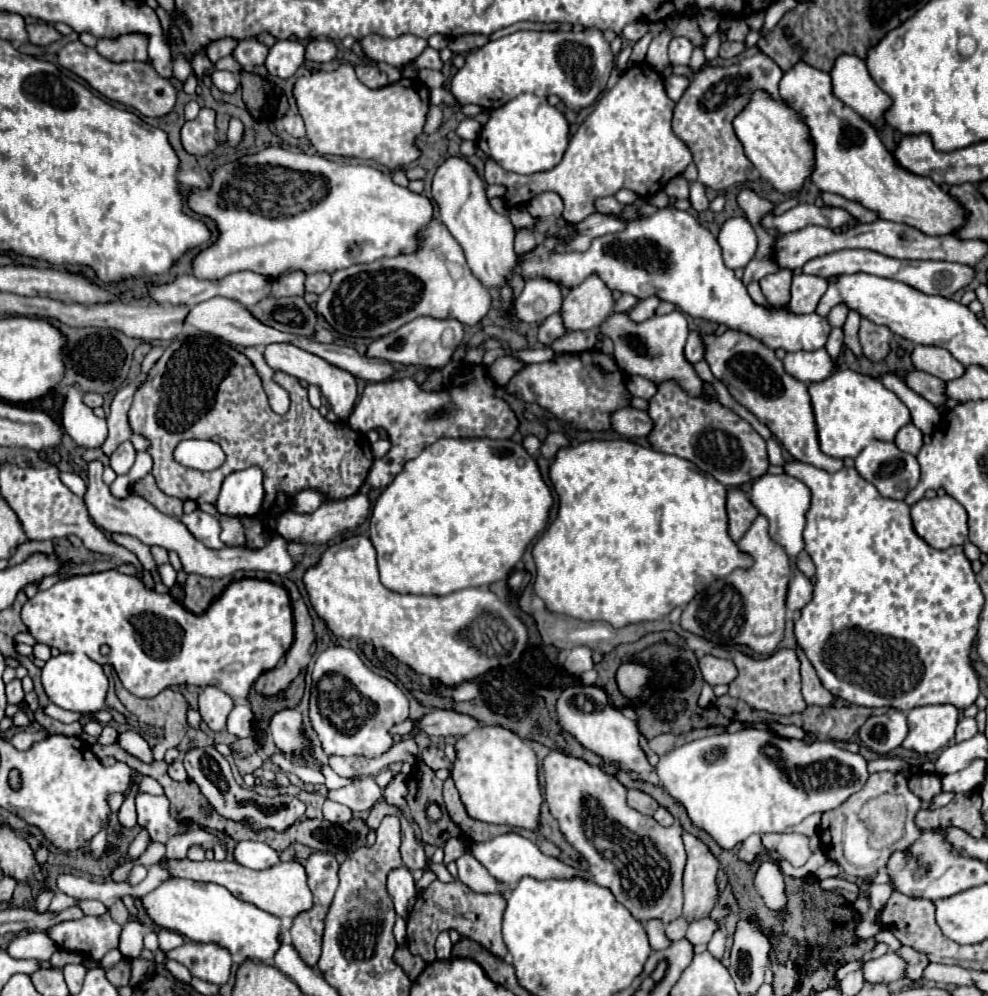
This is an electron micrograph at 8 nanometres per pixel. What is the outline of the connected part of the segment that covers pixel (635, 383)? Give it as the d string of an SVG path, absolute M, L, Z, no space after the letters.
M634 375L629 377L627 381L628 391L636 397L648 400L656 393L656 385L650 380Z

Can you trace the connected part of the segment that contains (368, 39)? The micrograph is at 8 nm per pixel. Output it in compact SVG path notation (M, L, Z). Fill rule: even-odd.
M370 34L360 40L360 46L372 60L404 68L410 62L410 58L414 60L428 44L424 38L410 34L398 36L394 40L386 40L384 36Z

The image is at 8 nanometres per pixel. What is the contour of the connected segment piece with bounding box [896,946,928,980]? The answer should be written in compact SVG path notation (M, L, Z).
M902 946L896 950L896 954L906 962L906 978L910 980L920 980L922 978L922 970L928 964L928 958L916 950L912 950L910 946Z

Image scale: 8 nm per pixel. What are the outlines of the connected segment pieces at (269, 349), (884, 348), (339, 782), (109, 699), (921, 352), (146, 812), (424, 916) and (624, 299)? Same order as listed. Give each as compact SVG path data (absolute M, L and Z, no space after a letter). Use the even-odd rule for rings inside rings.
M290 342L268 344L264 350L264 358L270 364L270 368L274 368L274 370L286 372L298 380L308 382L308 384L318 384L322 388L324 398L328 398L332 410L340 416L340 420L346 420L350 416L354 402L356 402L356 396L358 396L358 384L356 384L356 378L350 376L350 372L346 372L342 368L334 368L334 364L330 364L328 360L322 360L320 356L314 356L312 352L306 352Z
M862 318L858 338L860 338L860 344L862 344L864 356L872 362L886 360L886 356L892 352L890 334L892 332L886 326L878 326L878 324Z
M320 766L320 772L324 774L324 778L326 778L326 786L330 788L330 790L334 790L334 788L342 788L342 786L346 786L346 784L350 784L350 782L354 782L356 778L342 778L342 776L338 776L332 768L328 768L328 766Z
M116 680L114 684L116 684L116 694L118 694L120 700L116 698L114 688L112 688L112 684L110 684L108 696L106 696L106 706L114 708L114 710L118 710L118 712L122 712L122 714L126 714L126 712L130 710L134 716L138 716L140 722L146 722L146 724L152 724L152 726L156 726L156 728L162 728L162 730L164 730L164 742L160 742L158 746L154 746L154 758L156 758L156 760L162 760L164 754L166 754L166 750L172 748L172 746L178 746L178 744L182 742L182 738L186 736L188 722L186 722L186 700L184 700L184 696L182 696L180 692L174 692L174 690L166 688L166 690L162 690L158 696L152 696L150 700L146 700L146 698L138 698L138 696L134 696L134 694L126 692L126 688L124 688L118 680Z
M916 346L910 354L910 360L914 368L924 370L940 380L954 380L966 370L950 352L946 352L946 348L938 346Z
M146 792L136 794L138 826L144 828L154 842L166 844L178 834L178 822L170 816L170 802L166 796L152 796Z
M434 880L432 886L428 886L418 896L416 910L412 910L412 916L408 920L408 950L414 956L420 956L424 962L434 962L436 960L434 942L438 934L446 928L446 930L458 930L464 938L478 942L496 958L506 958L508 950L502 940L504 908L506 908L506 900L500 894L476 894L460 880L450 884Z
M622 294L620 300L616 300L616 304L614 304L614 312L630 312L630 308L634 308L636 302L638 302L638 298L634 298L630 294Z

